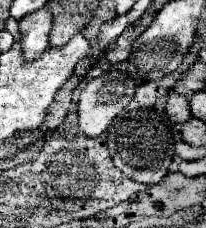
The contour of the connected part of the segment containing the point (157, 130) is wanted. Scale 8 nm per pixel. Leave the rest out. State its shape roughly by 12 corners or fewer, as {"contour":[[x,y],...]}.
{"contour":[[164,104],[126,106],[108,152],[134,182],[168,174],[174,128]]}

